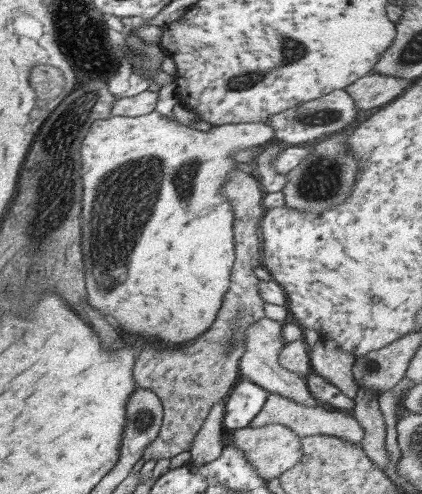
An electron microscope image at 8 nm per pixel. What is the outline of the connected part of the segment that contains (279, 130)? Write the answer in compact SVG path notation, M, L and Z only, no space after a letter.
M338 90L322 96L322 99L306 101L305 103L297 104L296 107L283 110L277 115L269 116L267 124L274 129L275 139L287 145L307 146L310 143L324 140L326 137L332 136L351 124L358 122L358 120L362 120L362 114L366 115L367 112L360 112L355 107L352 97L345 90Z

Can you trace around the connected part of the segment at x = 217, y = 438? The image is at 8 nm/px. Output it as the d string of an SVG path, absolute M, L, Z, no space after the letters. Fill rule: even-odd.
M226 398L219 400L210 409L202 429L194 437L194 443L189 449L192 456L190 463L196 466L206 465L220 457L223 448L221 438L225 401Z

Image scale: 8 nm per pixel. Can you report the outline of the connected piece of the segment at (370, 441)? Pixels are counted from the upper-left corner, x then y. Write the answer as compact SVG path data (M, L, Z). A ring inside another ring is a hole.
M359 387L355 396L353 417L364 429L362 449L365 454L384 472L390 462L386 451L386 422L380 410L378 395L370 389Z

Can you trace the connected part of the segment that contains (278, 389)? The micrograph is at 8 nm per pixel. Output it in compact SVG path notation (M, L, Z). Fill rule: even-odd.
M265 316L248 328L245 338L246 350L239 360L240 372L245 379L261 386L269 393L279 394L306 406L317 406L320 402L309 391L304 377L280 366L279 354L286 343L281 333L283 325Z

